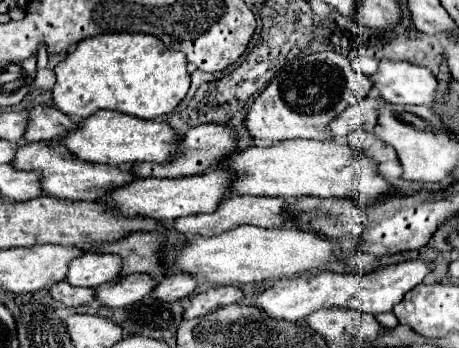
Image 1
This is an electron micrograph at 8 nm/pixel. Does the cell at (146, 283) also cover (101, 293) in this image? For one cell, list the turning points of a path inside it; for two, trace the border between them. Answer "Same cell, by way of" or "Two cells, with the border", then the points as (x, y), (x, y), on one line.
Same cell, by way of (129, 295)

